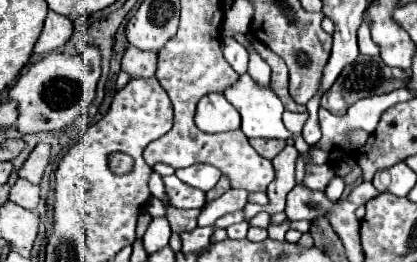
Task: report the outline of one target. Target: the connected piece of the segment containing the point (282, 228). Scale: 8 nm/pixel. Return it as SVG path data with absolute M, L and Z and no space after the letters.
M285 221L282 225L270 225L267 228L268 237L273 240L285 241L285 234L289 228L290 227L288 221Z

